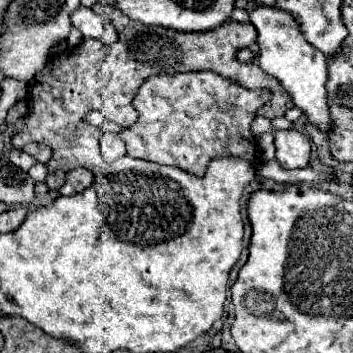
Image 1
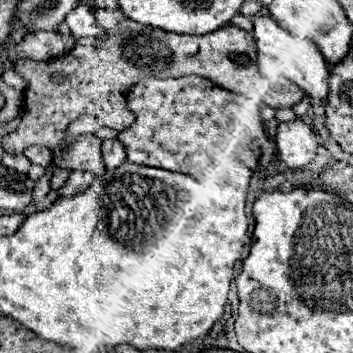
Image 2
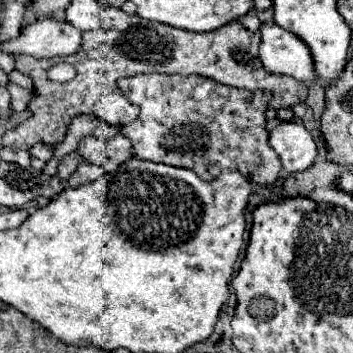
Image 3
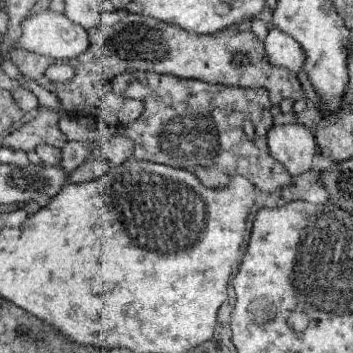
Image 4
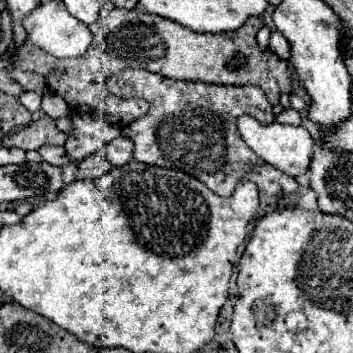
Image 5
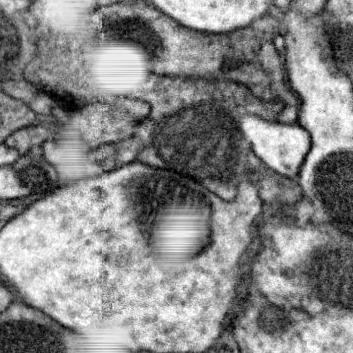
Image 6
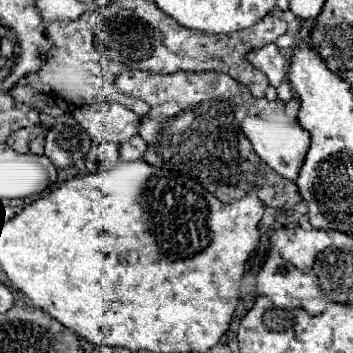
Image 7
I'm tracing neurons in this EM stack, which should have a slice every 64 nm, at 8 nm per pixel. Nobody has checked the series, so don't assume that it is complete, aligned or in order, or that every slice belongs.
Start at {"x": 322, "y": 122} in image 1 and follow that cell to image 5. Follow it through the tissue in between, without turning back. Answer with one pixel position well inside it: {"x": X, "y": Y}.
{"x": 278, "y": 44}

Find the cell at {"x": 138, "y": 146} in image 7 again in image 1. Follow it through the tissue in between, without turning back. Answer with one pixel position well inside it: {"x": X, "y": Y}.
{"x": 113, "y": 148}

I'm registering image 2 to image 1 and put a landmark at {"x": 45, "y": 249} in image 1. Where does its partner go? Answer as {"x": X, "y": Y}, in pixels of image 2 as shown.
{"x": 42, "y": 253}

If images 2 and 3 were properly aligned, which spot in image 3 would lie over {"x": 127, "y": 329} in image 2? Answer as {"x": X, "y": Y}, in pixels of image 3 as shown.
{"x": 125, "y": 334}

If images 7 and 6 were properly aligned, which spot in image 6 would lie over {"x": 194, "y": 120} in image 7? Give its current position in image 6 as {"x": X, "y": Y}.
{"x": 194, "y": 120}

